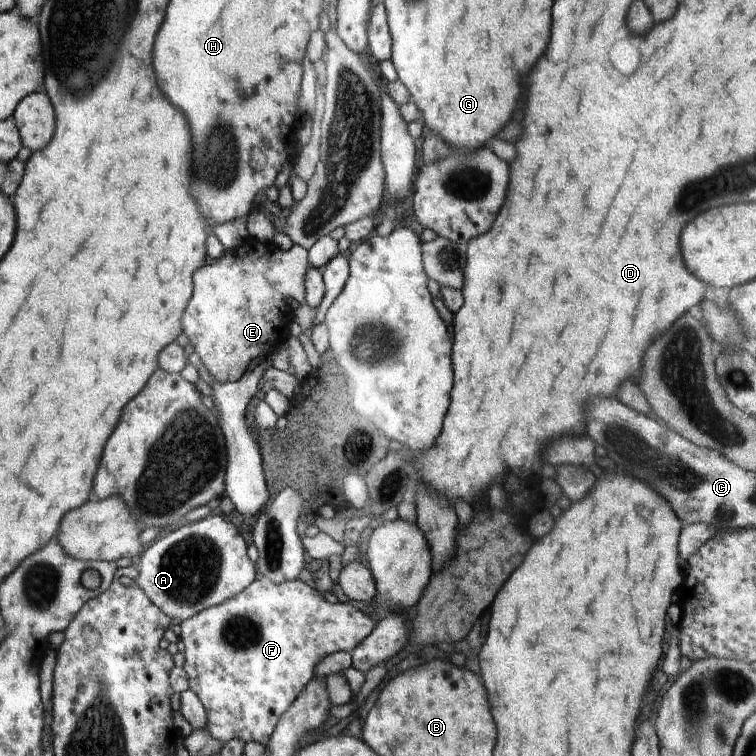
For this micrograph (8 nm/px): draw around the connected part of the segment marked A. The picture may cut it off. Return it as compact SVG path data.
M208 515L193 523L186 522L182 527L172 529L163 538L145 546L138 560L136 584L166 616L183 621L208 607L239 595L255 581L255 564L248 558L246 550L244 538L232 523L226 522L220 516Z

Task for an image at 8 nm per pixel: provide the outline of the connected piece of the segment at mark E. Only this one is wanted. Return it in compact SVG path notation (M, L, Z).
M248 239L244 241L239 248L234 248L234 250L221 250L214 264L204 265L194 271L193 293L188 306L184 309L181 323L184 334L188 336L188 340L194 347L194 351L200 356L202 364L205 366L204 375L207 378L221 383L236 383L244 376L244 373L249 370L253 361L259 357L266 358L272 356L274 352L280 350L284 346L287 337L290 336L289 328L290 324L294 321L293 313L295 312L291 308L290 303L288 303L288 300L292 300L293 298L300 305L305 304L305 274L309 267L310 264L307 259L307 250L301 246L294 245L289 250L282 250L272 242L266 244L262 241Z

